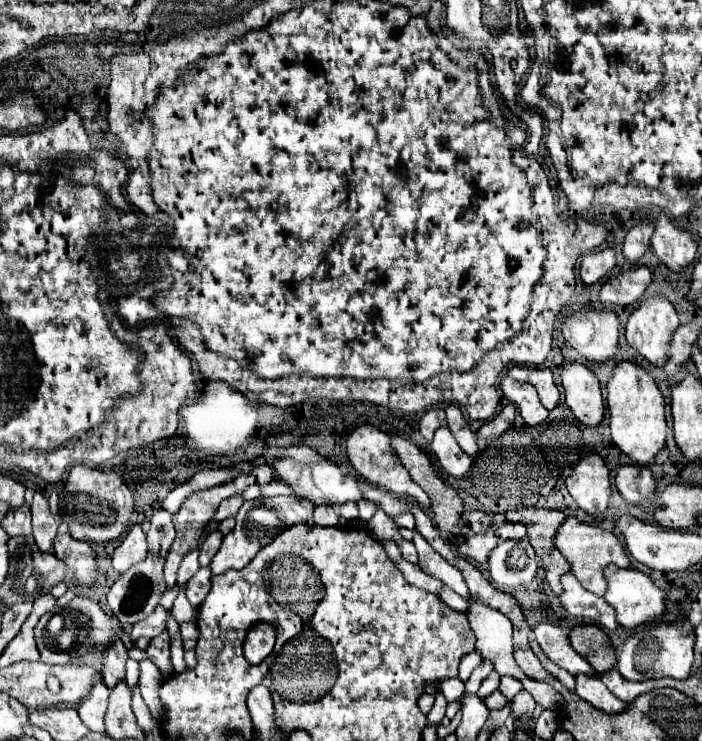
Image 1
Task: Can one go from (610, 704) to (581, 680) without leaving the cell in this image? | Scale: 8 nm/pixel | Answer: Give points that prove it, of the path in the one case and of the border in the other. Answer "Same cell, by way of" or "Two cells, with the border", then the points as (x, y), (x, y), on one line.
Same cell, by way of (591, 696)

